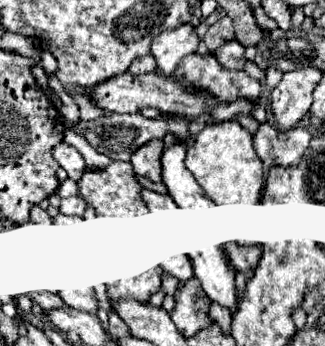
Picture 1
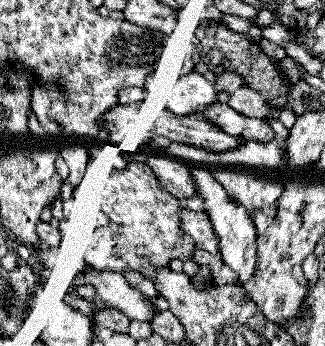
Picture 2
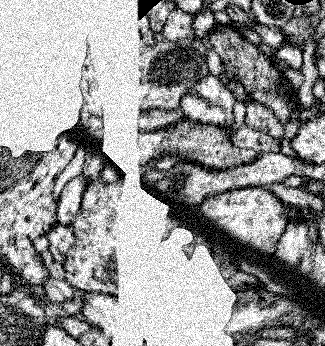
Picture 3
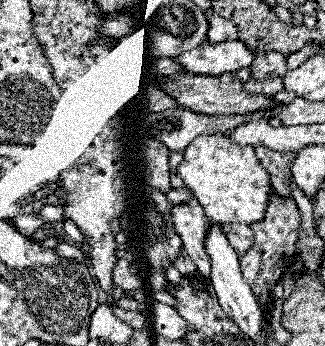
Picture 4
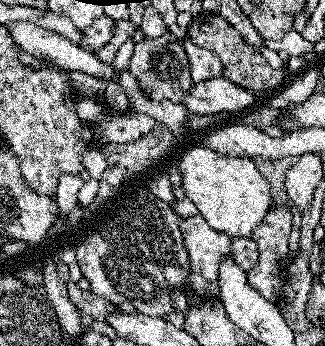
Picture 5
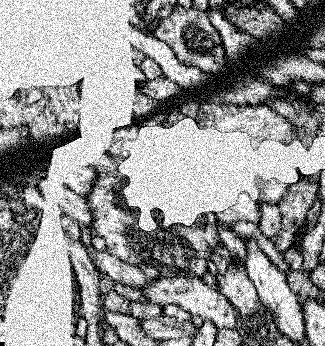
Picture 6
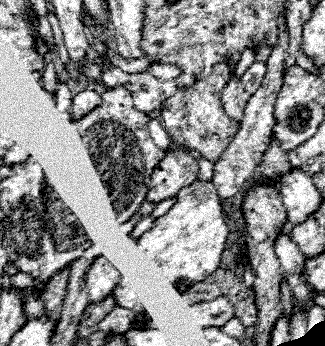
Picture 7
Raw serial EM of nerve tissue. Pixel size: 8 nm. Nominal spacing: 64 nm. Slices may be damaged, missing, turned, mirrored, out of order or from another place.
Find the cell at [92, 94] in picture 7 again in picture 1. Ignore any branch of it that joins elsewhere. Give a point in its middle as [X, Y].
[72, 162]

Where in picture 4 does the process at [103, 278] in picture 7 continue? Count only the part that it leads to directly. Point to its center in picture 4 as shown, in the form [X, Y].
[189, 220]

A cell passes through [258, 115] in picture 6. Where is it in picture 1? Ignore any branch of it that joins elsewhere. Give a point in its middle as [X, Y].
[223, 159]

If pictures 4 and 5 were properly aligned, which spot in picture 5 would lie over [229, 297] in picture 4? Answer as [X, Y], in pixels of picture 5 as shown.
[235, 308]

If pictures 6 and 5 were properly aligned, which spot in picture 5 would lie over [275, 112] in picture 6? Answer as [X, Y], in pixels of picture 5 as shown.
[252, 159]

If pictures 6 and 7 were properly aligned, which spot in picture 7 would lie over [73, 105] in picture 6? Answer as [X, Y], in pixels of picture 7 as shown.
[205, 48]

